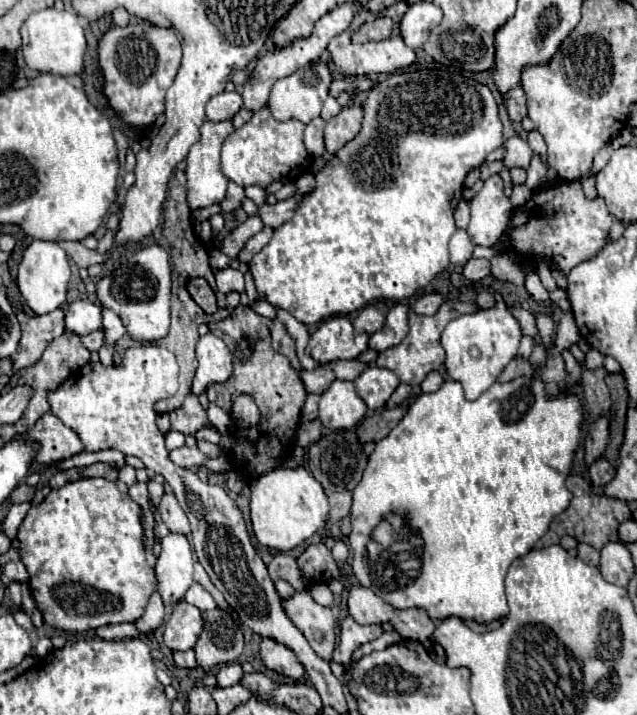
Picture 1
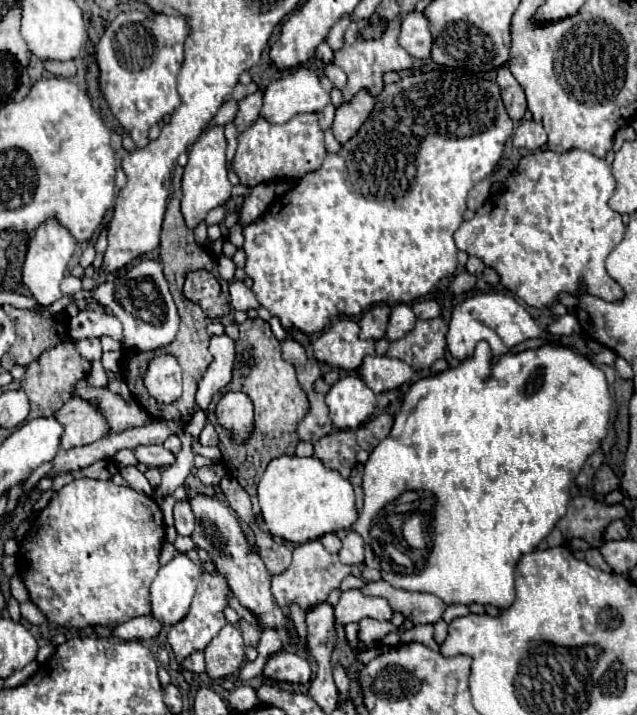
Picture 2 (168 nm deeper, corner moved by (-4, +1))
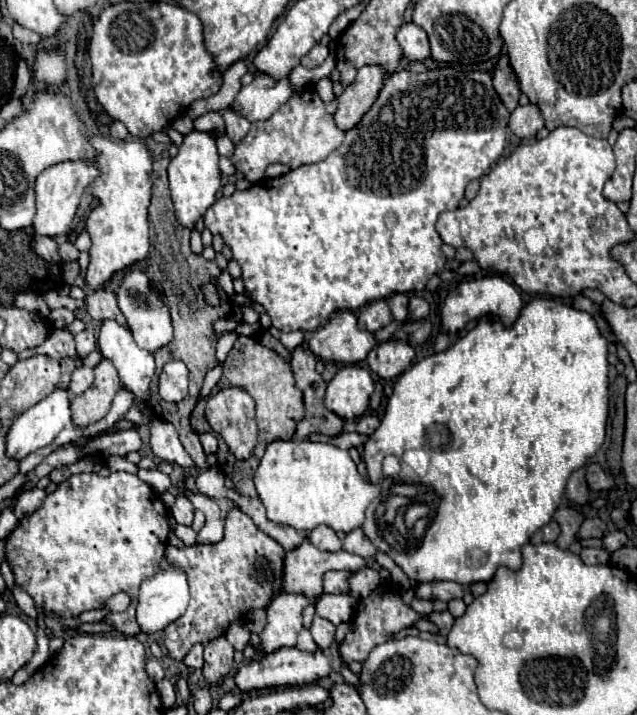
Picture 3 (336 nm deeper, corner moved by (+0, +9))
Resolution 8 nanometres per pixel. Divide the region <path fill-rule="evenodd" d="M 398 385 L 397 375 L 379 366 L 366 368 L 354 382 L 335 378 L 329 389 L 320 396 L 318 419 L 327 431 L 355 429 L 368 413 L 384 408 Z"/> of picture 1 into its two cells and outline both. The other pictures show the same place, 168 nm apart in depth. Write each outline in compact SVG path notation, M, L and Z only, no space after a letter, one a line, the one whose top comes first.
M370 366L355 379L354 385L370 413L384 408L400 381L389 369Z
M335 378L320 400L318 419L327 431L355 429L369 413L352 381Z

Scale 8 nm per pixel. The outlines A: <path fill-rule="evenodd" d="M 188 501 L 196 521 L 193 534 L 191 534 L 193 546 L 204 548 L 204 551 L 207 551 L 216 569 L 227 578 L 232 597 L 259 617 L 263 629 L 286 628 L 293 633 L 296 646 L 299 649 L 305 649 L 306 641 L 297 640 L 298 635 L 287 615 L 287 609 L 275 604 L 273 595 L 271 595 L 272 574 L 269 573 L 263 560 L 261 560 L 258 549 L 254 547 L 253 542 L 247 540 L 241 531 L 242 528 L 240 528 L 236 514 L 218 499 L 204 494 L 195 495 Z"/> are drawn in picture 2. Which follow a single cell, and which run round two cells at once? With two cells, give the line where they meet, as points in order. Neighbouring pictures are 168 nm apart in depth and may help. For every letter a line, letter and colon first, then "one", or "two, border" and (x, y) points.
A: one

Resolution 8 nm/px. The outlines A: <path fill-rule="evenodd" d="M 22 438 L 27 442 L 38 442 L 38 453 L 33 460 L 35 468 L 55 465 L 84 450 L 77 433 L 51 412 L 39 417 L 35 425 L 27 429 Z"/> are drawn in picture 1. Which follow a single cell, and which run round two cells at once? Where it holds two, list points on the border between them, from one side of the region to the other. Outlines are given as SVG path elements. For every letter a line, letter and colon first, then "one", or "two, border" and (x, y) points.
A: one

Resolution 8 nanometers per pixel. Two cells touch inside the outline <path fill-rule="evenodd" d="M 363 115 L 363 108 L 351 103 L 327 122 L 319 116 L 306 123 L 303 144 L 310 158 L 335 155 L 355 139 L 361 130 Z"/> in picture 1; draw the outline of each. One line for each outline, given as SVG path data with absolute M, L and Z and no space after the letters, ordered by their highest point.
M351 103L326 122L324 144L327 157L335 155L347 142L355 139L362 127L363 108Z
M316 117L306 123L303 135L303 144L310 153L310 158L327 156L324 144L324 129L326 121L322 117Z

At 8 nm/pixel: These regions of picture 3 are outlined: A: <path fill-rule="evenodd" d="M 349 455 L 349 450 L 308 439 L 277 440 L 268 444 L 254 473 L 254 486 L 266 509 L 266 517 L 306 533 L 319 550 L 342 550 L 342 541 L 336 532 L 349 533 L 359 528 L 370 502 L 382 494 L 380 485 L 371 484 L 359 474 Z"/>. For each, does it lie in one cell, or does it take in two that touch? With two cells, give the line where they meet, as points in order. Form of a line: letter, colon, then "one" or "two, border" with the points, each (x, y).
A: two, border (336, 531), (328, 525), (320, 524), (306, 533)

